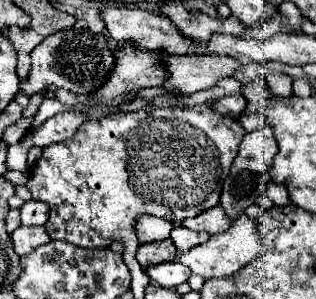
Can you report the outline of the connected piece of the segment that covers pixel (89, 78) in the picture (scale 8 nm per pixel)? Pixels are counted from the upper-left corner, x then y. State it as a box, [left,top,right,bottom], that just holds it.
[22,28,116,96]

